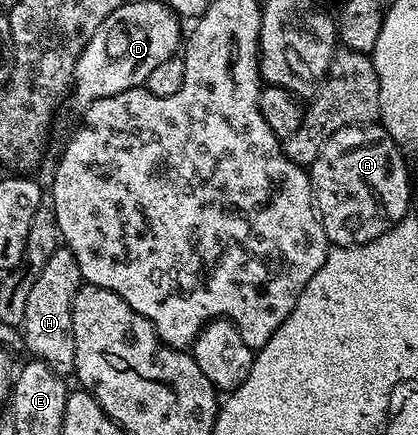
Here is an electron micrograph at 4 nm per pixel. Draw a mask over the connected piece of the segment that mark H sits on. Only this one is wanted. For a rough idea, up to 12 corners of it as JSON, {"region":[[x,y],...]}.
{"region":[[59,246],[32,282],[20,326],[29,355],[74,370],[72,302],[83,283]]}

